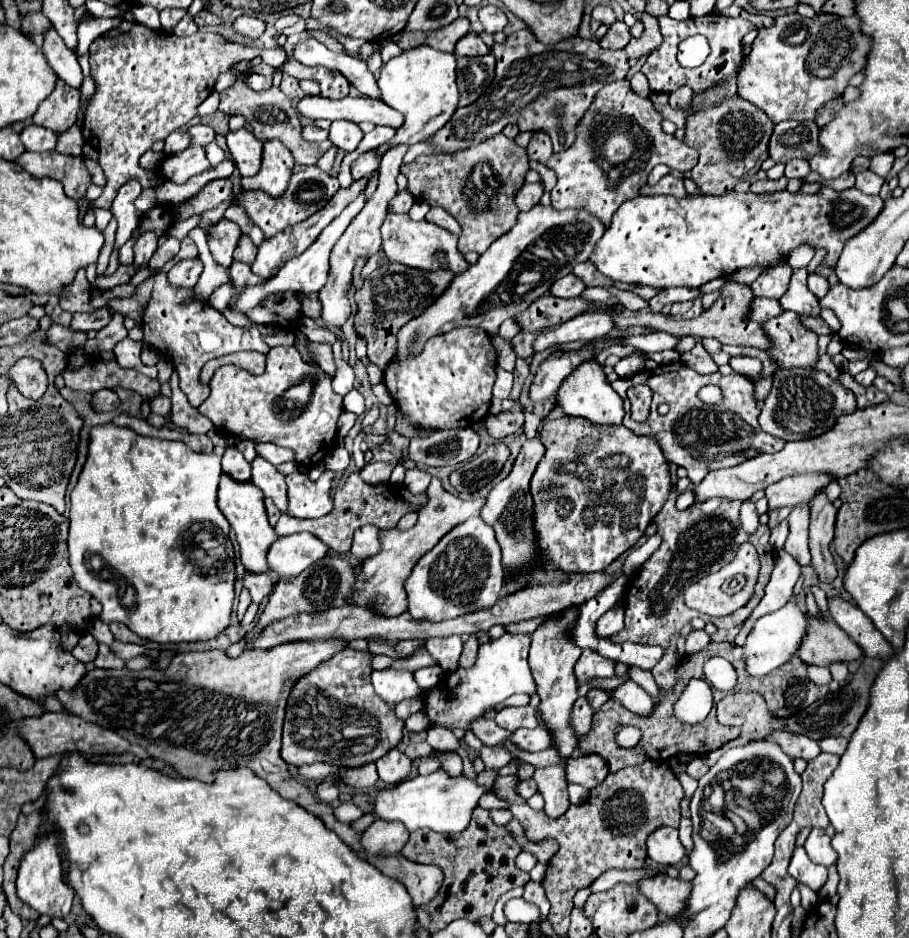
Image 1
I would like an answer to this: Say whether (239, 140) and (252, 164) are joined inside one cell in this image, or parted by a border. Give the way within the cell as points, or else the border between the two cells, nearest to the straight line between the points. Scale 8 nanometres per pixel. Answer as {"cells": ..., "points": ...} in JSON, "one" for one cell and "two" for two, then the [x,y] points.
{"cells":"one","points":[[246,153]]}

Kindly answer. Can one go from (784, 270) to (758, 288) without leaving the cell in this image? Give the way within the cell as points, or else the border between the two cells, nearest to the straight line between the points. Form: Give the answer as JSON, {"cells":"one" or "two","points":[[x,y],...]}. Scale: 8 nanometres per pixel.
{"cells":"one","points":[[772,291],[758,290]]}

